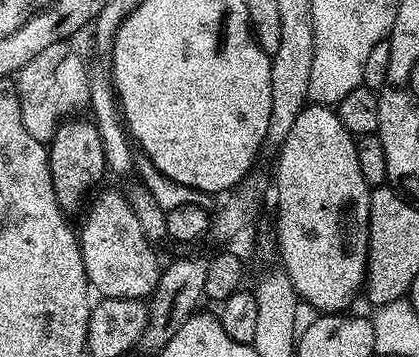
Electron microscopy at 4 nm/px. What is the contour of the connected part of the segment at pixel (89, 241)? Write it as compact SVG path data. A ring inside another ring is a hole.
M116 189L99 193L91 198L92 206L83 210L84 222L78 225L80 254L89 286L95 292L97 289L101 298L151 298L162 272L162 261L152 250L155 249L153 242L148 240L146 231L142 231L142 223L127 196L123 197Z

